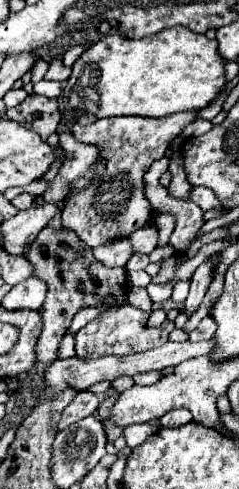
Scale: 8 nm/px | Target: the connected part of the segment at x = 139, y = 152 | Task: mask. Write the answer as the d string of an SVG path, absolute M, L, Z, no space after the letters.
M192 110L192 112L172 114L172 116L166 116L166 118L102 118L94 124L88 124L88 126L72 124L72 128L70 128L72 136L80 142L86 142L86 144L98 144L102 148L100 158L106 158L108 164L106 164L104 174L100 178L96 178L94 182L88 182L86 176L82 176L80 180L76 180L72 184L72 190L68 194L68 204L62 210L62 226L74 230L80 236L80 240L86 242L92 248L96 248L100 244L106 244L108 240L114 240L114 238L126 238L134 230L142 228L150 220L150 204L144 196L142 176L154 160L164 156L172 138L176 138L184 130L184 126L194 122L196 116L198 116L198 112Z

